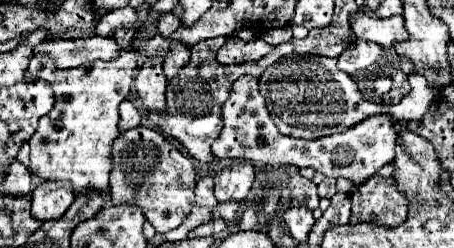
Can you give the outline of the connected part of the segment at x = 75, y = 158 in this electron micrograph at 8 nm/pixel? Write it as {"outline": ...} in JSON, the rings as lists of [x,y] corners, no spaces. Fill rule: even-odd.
{"outline":[[[129,49],[129,53],[121,53],[121,57],[117,57],[117,61],[93,61],[93,63],[89,63],[89,65],[75,67],[75,69],[67,69],[67,71],[57,69],[57,67],[53,65],[53,61],[49,61],[49,57],[33,57],[33,59],[31,59],[31,63],[29,63],[31,67],[27,67],[25,77],[31,79],[31,81],[43,79],[43,81],[47,81],[47,83],[55,89],[55,105],[53,105],[53,109],[51,109],[47,115],[43,115],[43,117],[39,119],[39,127],[37,127],[37,131],[33,133],[33,137],[29,139],[29,145],[31,145],[29,171],[31,171],[31,175],[35,175],[35,177],[39,177],[39,179],[43,179],[43,181],[67,181],[67,183],[73,185],[75,195],[89,195],[91,191],[93,191],[93,193],[103,193],[103,189],[107,189],[107,185],[109,185],[109,145],[113,143],[113,137],[117,137],[117,133],[119,133],[119,127],[117,127],[117,123],[119,123],[119,103],[129,95],[129,89],[131,89],[131,83],[133,83],[133,73],[135,73],[135,67],[137,67],[137,59],[139,59],[139,57],[137,57],[135,49]]]}

